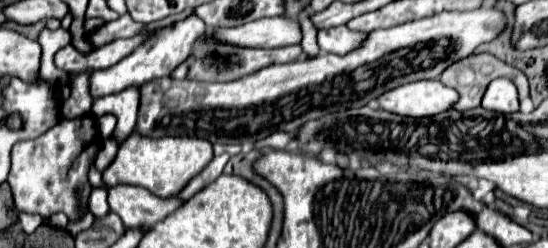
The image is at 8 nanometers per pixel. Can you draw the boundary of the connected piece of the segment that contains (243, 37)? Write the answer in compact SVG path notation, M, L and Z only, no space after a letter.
M286 16L258 18L244 26L216 30L216 38L234 46L282 48L301 42L301 26L297 19Z

